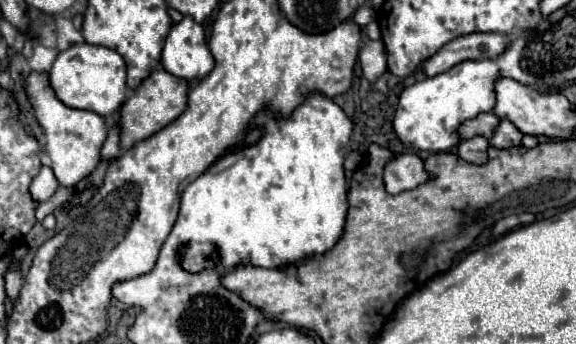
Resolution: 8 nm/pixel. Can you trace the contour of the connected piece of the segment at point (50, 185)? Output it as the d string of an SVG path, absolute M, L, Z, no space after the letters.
M41 167L39 175L31 183L31 197L39 203L47 201L55 193L57 187L59 187L59 183L57 183L57 177L53 175L53 169L51 167Z

